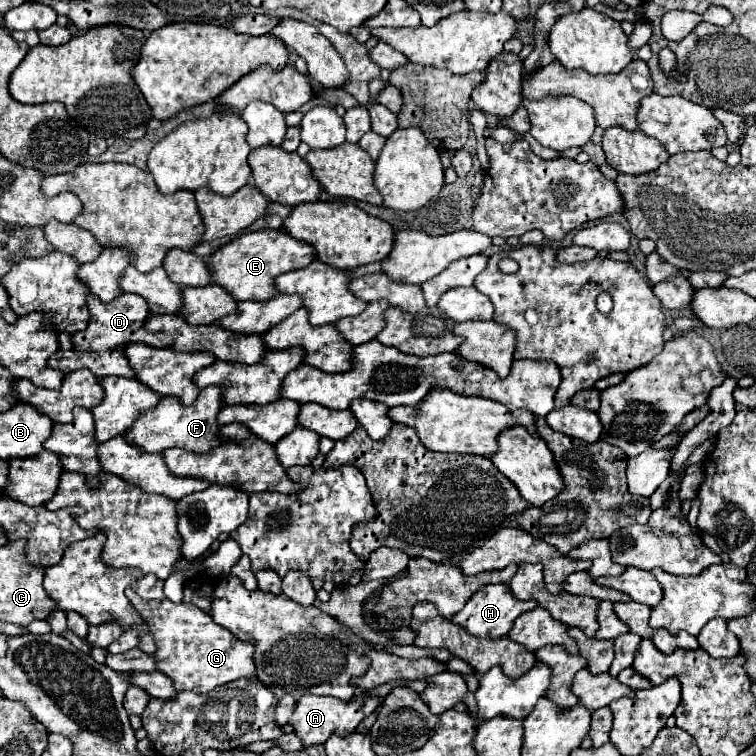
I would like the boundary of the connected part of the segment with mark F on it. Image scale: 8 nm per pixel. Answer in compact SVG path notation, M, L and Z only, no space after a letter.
M205 387L199 391L193 405L183 407L175 397L161 397L157 407L147 409L125 431L125 439L145 453L161 453L171 447L181 447L189 453L207 453L217 445L217 413L223 407L223 391L219 387Z

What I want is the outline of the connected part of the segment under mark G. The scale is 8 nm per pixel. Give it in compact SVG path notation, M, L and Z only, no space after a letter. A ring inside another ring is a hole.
M127 589L127 599L139 611L139 615L143 617L153 635L153 641L157 645L155 651L157 671L161 671L173 681L175 691L185 689L185 691L207 693L217 685L225 685L241 677L255 677L253 645L237 641L233 633L229 633L221 625L215 625L213 619L199 607L187 603L175 605L169 599L141 601L141 597L137 597L131 589Z

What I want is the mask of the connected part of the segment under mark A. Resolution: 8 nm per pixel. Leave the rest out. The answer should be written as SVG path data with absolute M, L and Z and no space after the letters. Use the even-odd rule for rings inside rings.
M303 695L299 697L295 711L289 719L289 725L293 727L293 733L301 739L303 747L311 747L311 745L323 745L333 733L337 733L339 737L347 737L349 733L353 733L357 729L357 725L369 717L377 707L381 705L379 699L373 697L357 697L353 701L337 701L335 697L317 697L317 695Z

